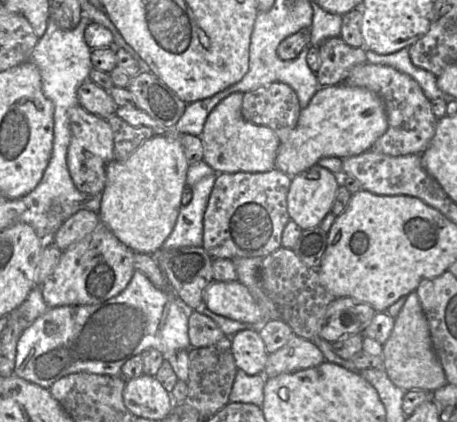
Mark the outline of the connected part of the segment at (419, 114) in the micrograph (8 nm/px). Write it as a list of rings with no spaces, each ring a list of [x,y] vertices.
[[[366,62],[354,66],[345,83],[367,88],[376,93],[384,102],[388,128],[375,142],[372,150],[390,156],[421,155],[426,150],[436,133],[439,119],[432,111],[431,101],[412,77],[387,65]]]

